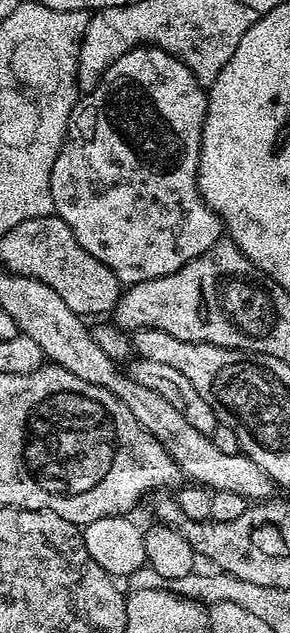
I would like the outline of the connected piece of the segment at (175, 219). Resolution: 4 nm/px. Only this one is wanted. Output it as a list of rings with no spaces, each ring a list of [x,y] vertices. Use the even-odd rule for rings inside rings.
[[[138,46],[136,50],[125,52],[121,60],[117,60],[103,74],[102,80],[97,84],[97,88],[86,91],[76,101],[71,119],[67,125],[67,135],[63,141],[61,152],[57,160],[53,160],[53,172],[51,173],[51,195],[55,205],[54,213],[77,236],[77,244],[93,256],[93,260],[101,260],[113,276],[117,276],[120,284],[136,286],[138,282],[145,280],[157,280],[161,276],[169,276],[169,272],[177,272],[189,264],[197,256],[209,252],[213,244],[217,244],[220,238],[224,237],[225,227],[222,218],[214,214],[205,204],[205,200],[199,191],[199,146],[203,135],[203,125],[207,119],[207,90],[199,85],[199,81],[169,52],[158,50],[155,46]]]

